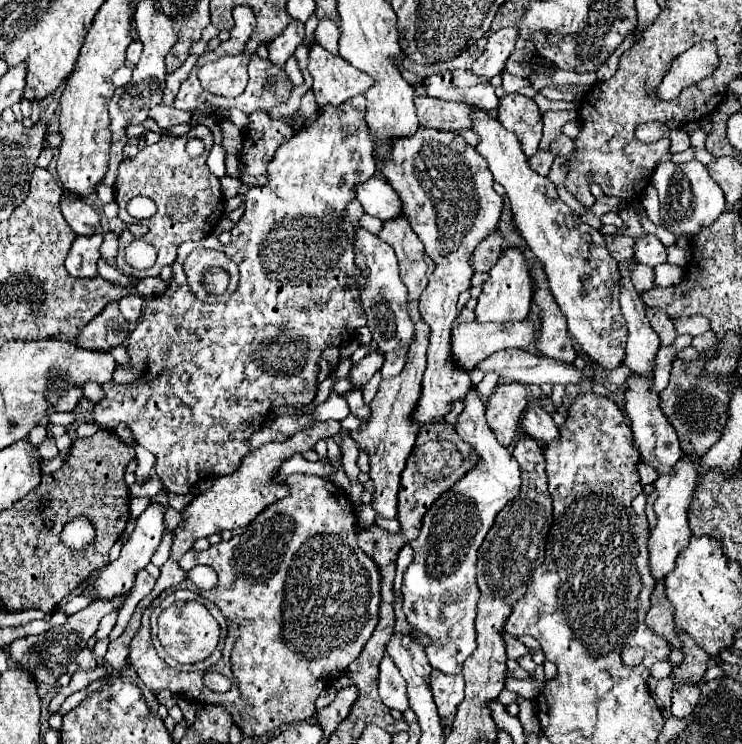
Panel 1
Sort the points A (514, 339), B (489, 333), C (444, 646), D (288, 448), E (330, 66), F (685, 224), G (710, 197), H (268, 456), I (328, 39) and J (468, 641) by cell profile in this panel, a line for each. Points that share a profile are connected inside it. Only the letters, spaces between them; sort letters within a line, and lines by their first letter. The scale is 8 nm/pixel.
A B
C J
D H
E
F G
I

